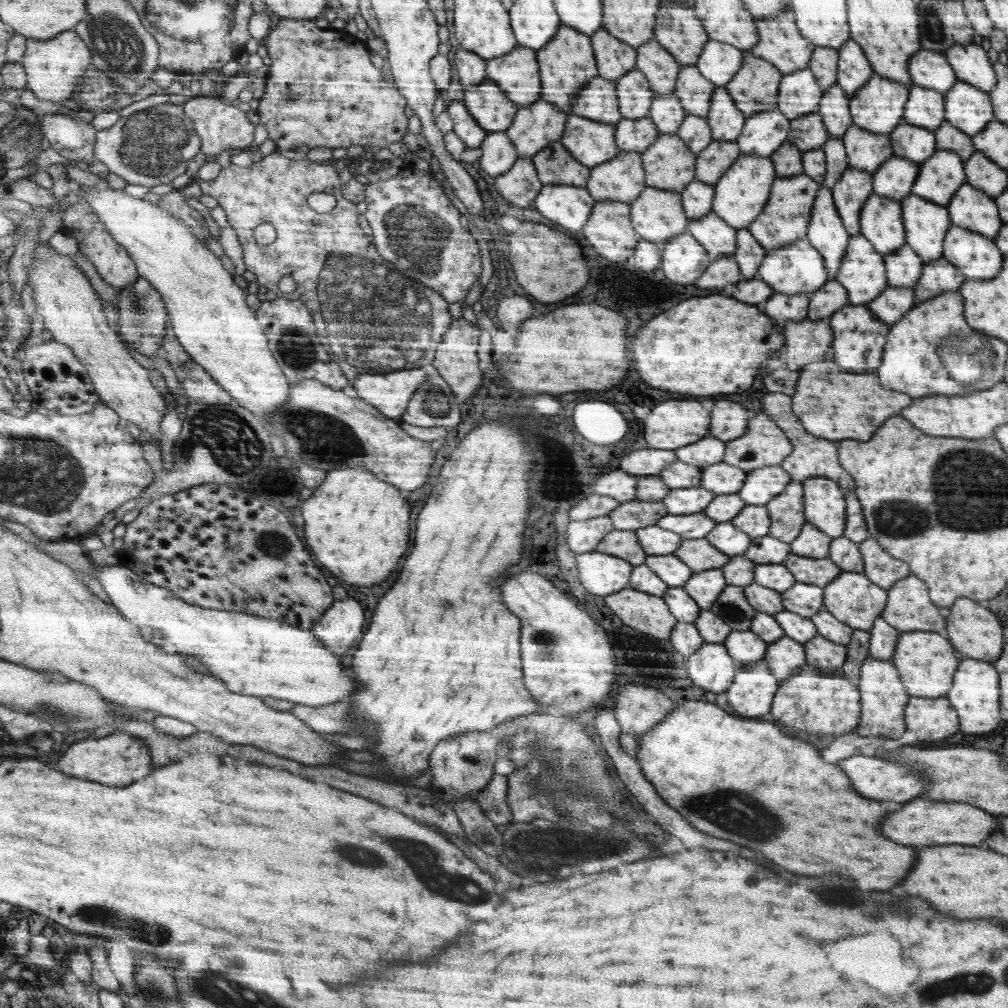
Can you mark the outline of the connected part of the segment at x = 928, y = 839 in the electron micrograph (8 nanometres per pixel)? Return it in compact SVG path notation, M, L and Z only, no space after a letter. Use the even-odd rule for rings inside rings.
M914 798L914 802L906 802L902 808L894 810L890 818L886 818L886 826L882 826L882 834L886 838L894 838L894 842L902 842L902 846L940 846L940 844L980 844L984 842L1001 820L989 811L978 810L968 804L958 802L940 802L925 798Z

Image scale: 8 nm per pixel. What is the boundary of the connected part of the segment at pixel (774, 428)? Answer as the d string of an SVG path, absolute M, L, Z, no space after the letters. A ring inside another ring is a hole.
M758 412L751 418L748 432L726 444L723 461L750 471L780 465L793 452L793 443L768 414Z

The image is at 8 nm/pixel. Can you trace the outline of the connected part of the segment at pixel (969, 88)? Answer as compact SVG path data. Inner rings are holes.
M957 81L944 95L945 120L970 137L980 134L996 119L992 96L970 83Z

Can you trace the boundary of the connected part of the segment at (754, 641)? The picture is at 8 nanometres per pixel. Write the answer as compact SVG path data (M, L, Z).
M750 629L732 631L723 645L728 648L729 654L738 658L740 664L762 661L768 652L769 644Z

